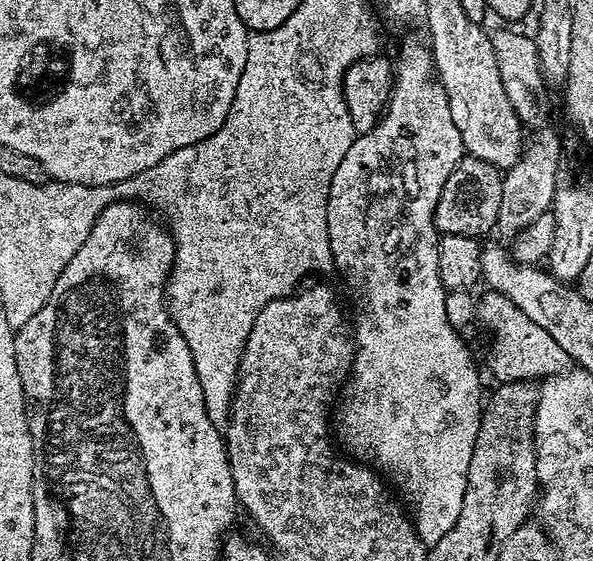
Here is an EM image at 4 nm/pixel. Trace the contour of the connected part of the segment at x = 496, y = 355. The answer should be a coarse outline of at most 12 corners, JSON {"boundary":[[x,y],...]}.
{"boundary":[[502,293],[476,300],[495,337],[494,382],[529,383],[572,369],[549,332]]}

